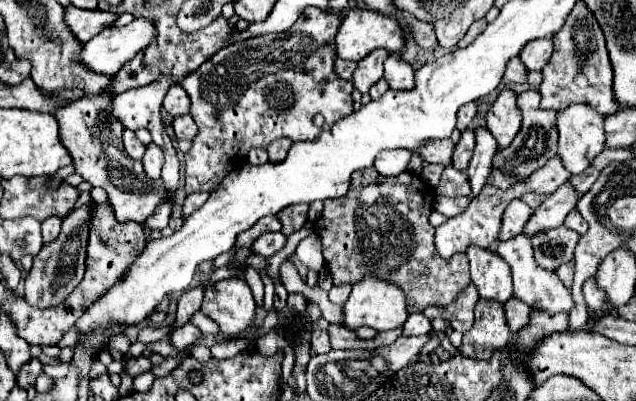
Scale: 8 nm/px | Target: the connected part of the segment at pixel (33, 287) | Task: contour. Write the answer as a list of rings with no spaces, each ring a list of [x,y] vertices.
[[[91,203],[73,209],[61,223],[61,233],[53,243],[47,243],[39,255],[33,259],[33,267],[27,275],[27,303],[37,305],[39,309],[53,307],[71,295],[71,291],[81,283],[85,275],[85,257],[87,257],[87,231],[91,227]]]

